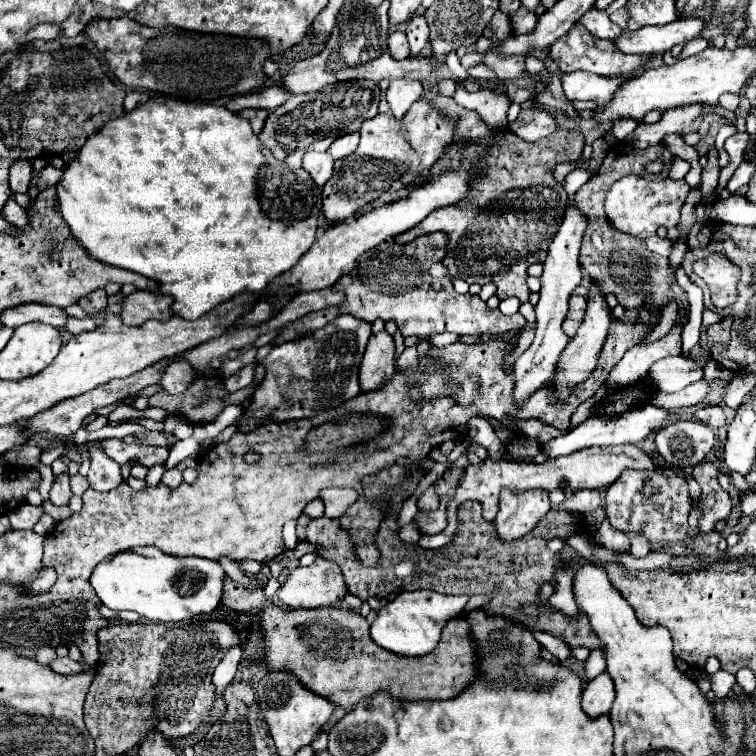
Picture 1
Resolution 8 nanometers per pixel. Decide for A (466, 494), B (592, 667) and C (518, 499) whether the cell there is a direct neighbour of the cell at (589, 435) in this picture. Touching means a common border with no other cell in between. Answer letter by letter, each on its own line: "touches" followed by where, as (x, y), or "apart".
A: touches (590, 447)
B: apart
C: apart

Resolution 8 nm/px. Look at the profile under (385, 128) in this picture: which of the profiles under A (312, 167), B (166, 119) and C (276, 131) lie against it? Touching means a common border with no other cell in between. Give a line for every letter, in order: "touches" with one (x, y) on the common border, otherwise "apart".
A: touches (332, 174)
B: touches (321, 201)
C: touches (367, 119)

